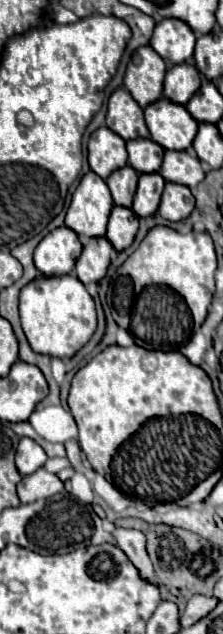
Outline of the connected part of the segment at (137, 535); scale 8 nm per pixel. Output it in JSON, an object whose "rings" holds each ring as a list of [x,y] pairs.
{"rings":[[[115,527],[113,537],[117,547],[123,549],[123,553],[129,557],[129,561],[141,571],[141,575],[149,581],[153,581],[153,565],[149,561],[149,555],[145,551],[145,535],[137,529],[125,529]]]}

